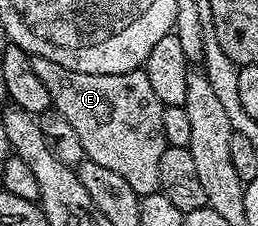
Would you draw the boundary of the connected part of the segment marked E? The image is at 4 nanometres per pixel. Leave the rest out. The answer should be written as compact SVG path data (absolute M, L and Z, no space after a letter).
M31 57L33 71L41 78L41 83L51 96L52 106L77 131L77 139L81 139L86 160L101 163L101 167L121 175L133 191L137 191L140 198L158 193L160 174L160 160L162 153L167 149L165 131L161 131L161 115L164 105L153 91L149 83L149 75L142 69L134 69L128 73L106 73L105 75L89 75L81 71L69 71L69 67L61 67L61 63L53 63L53 59L44 57Z

